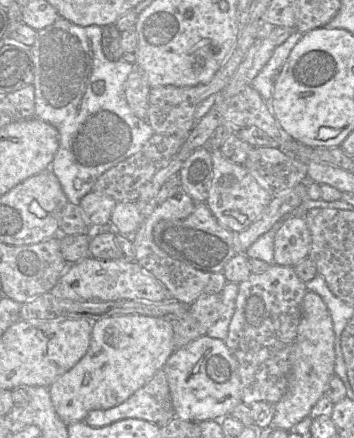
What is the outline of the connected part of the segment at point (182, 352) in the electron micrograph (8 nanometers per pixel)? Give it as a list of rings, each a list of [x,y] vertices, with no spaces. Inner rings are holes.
[[[201,336],[176,349],[163,367],[176,417],[191,422],[221,420],[242,402],[238,363],[225,342]]]

